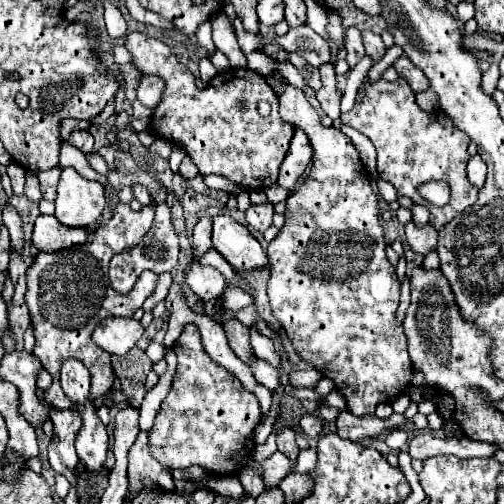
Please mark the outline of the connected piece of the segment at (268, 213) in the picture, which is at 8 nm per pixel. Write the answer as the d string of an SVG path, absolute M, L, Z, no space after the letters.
M261 204L261 206L249 206L245 210L245 220L251 228L265 232L271 226L271 216L273 216L273 204Z

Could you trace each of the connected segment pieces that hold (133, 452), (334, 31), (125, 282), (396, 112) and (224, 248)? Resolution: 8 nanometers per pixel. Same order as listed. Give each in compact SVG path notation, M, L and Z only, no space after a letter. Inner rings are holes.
M141 432L129 450L129 496L127 500L145 484L157 484L165 490L173 490L173 476L167 466L163 466L159 460L151 456L151 444L149 444L149 432Z
M327 12L327 16L329 16L327 32L329 32L331 40L333 40L339 48L343 48L343 42L341 42L341 36L343 36L343 32L341 32L341 20L339 20L337 14L333 14L333 12Z
M159 204L157 212L155 212L153 226L141 238L141 242L135 248L123 250L123 252L119 252L117 256L111 258L111 264L109 264L109 282L111 282L111 286L117 292L125 294L125 292L129 292L133 288L133 284L141 276L141 272L151 270L155 274L163 274L163 272L173 270L173 266L177 264L177 256L179 256L179 236L177 236L175 228L173 228L173 222L171 222L171 210L169 210L167 204Z
M383 78L375 84L367 84L365 80L365 98L359 106L353 106L351 112L343 114L343 122L359 132L363 132L377 148L377 170L379 170L379 178L391 182L395 186L395 190L399 192L399 196L407 196L411 198L415 204L423 204L429 208L431 212L431 224L439 230L441 224L447 224L449 220L453 220L457 214L461 214L465 208L473 206L475 200L477 200L477 190L469 184L469 180L465 180L465 166L467 166L467 160L469 160L469 154L467 154L467 146L469 146L469 136L461 130L457 130L453 126L453 122L441 114L441 110L437 112L419 112L421 108L417 106L415 102L415 92L411 90L411 86L405 82L405 78L397 78L395 82L385 82ZM431 180L443 180L449 184L451 188L451 200L449 204L445 204L443 208L439 206L433 206L431 202L427 202L425 198L419 196L417 188L425 182L431 182Z
M219 214L213 218L213 248L233 268L237 268L237 272L269 266L261 244L249 234L243 224L233 220L229 214Z

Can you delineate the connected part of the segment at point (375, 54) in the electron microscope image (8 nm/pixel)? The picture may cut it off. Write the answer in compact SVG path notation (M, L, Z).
M363 32L363 46L367 56L371 56L375 62L381 60L381 56L385 54L385 46L381 42L381 36L375 32Z

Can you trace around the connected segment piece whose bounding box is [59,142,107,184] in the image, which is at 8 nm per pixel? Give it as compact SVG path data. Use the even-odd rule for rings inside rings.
M63 142L63 144L61 144L61 152L59 152L59 164L71 166L71 168L75 168L79 174L89 176L89 178L93 178L93 180L99 180L101 184L105 184L105 182L107 182L107 178L105 178L105 176L97 174L97 172L95 172L95 170L93 170L93 168L87 164L85 154L83 154L81 150L77 150L75 146L71 146L69 142Z

